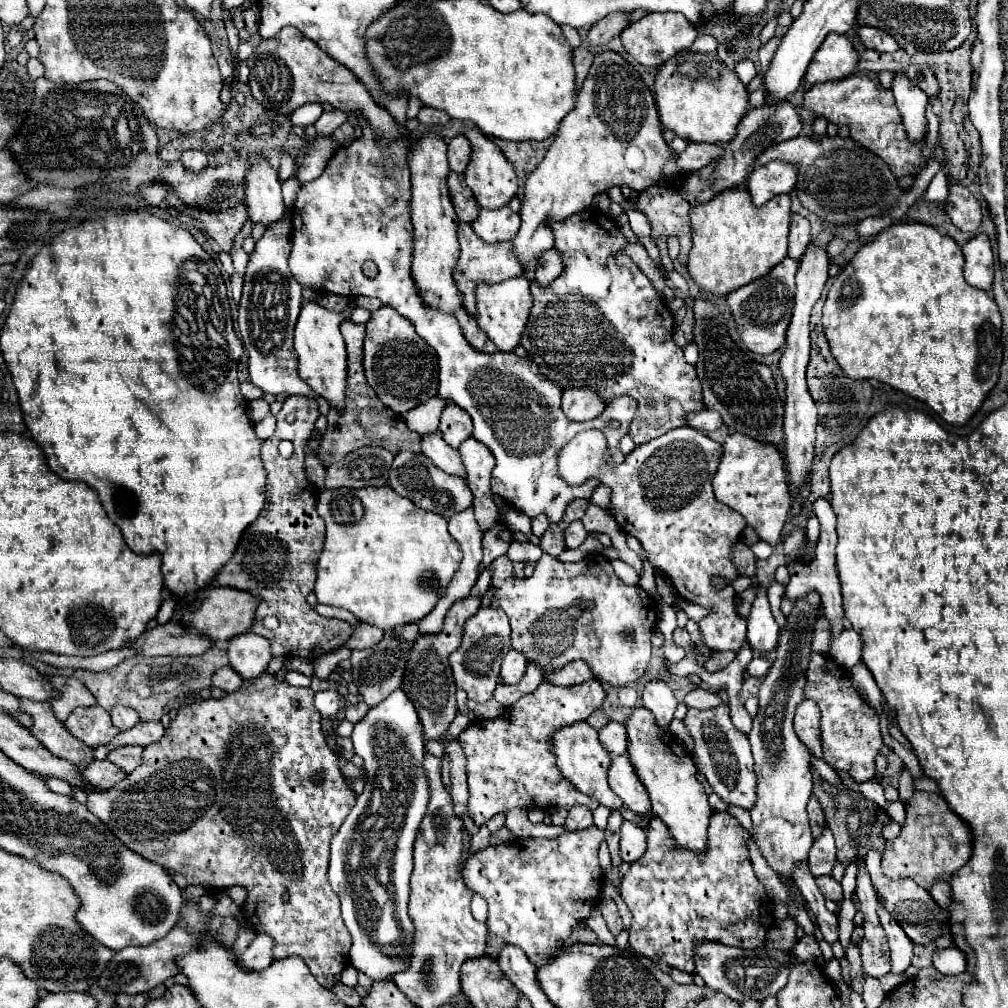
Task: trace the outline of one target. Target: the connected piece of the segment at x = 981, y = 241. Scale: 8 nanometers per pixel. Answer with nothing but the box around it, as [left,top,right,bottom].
[965,234,993,290]

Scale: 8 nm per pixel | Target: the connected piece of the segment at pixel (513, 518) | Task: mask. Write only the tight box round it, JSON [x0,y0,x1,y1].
[505,507,540,544]

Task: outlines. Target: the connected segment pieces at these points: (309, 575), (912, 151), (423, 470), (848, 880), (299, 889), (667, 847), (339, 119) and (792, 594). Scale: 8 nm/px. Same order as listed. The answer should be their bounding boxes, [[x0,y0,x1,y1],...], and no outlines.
[[213,396,353,660],[801,72,925,176],[389,452,473,520],[841,860,857,898],[85,676,355,988],[619,812,773,974],[315,110,347,136],[783,498,843,638]]

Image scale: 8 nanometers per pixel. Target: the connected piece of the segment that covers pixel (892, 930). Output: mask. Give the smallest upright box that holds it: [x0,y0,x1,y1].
[877,894,913,974]

